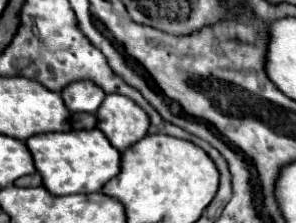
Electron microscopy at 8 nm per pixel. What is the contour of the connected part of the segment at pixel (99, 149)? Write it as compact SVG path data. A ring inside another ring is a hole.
M99 129L89 131L69 131L69 133L41 133L25 141L33 155L37 173L43 179L43 187L51 195L77 195L77 193L97 193L101 187L113 179L121 169L121 153L107 143L107 137Z

